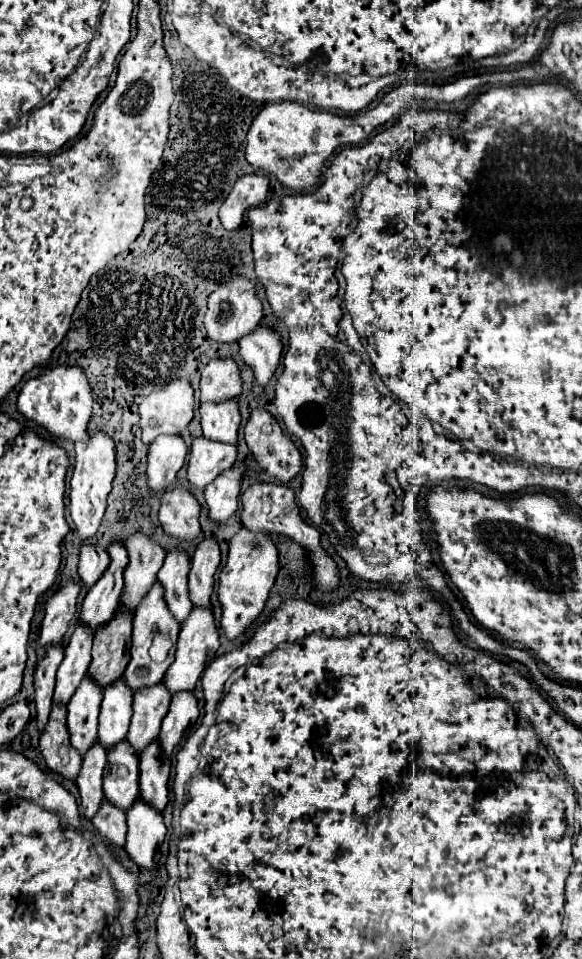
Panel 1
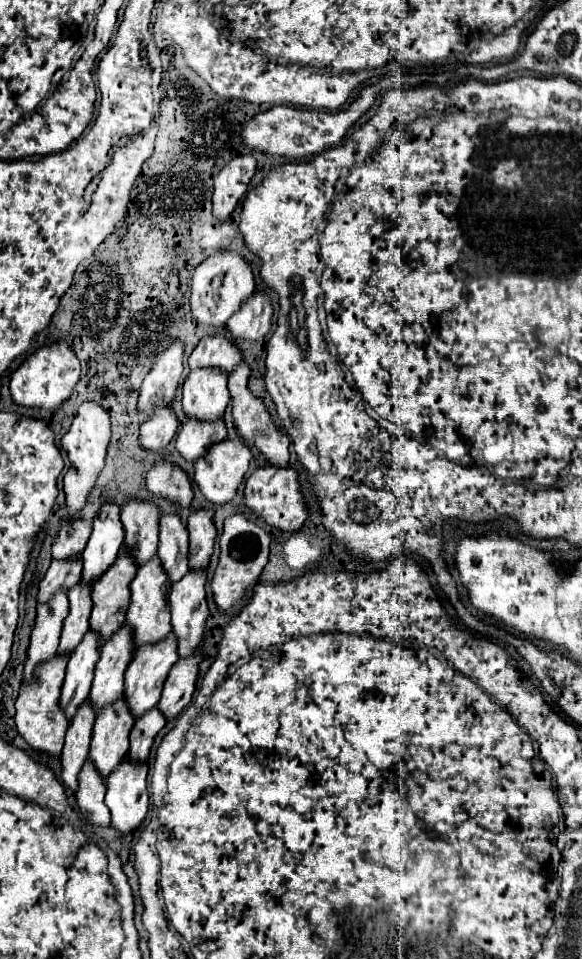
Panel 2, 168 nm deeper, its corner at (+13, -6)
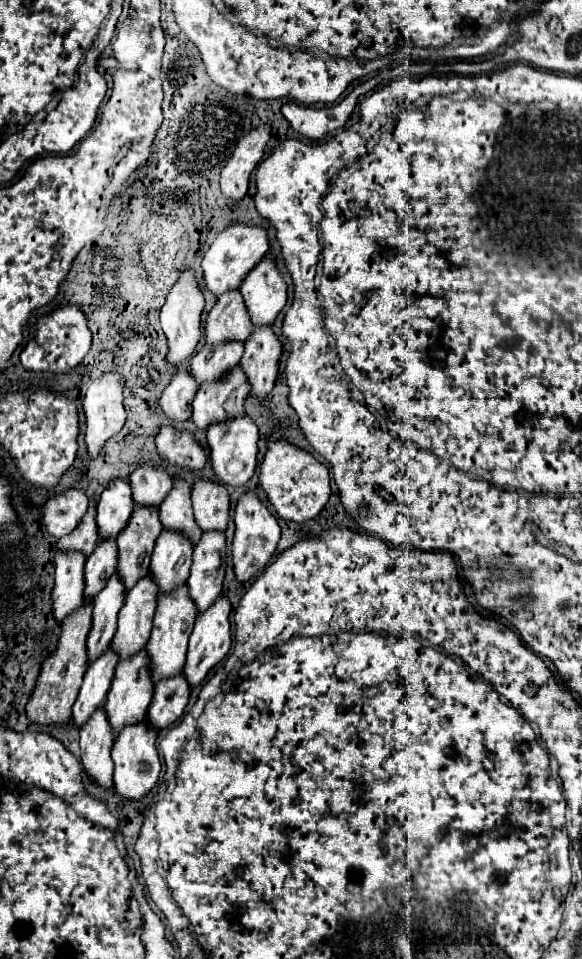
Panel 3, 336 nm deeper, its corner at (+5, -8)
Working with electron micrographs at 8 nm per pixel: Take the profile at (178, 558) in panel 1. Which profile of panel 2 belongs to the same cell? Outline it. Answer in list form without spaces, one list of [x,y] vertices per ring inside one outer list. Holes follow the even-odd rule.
[[[178,513],[160,517],[158,557],[168,571],[168,579],[176,583],[188,573],[188,531]]]

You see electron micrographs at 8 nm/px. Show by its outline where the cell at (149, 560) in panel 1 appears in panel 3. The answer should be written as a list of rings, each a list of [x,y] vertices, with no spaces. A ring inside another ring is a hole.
[[[148,463],[134,469],[128,481],[132,489],[132,499],[138,507],[158,509],[172,489],[172,479],[168,477],[166,469],[152,467]]]

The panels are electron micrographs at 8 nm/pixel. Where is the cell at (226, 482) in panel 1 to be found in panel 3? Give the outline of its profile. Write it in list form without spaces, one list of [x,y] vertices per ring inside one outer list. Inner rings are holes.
[[[248,415],[242,419],[234,419],[230,423],[218,423],[210,427],[206,433],[210,447],[210,461],[214,469],[214,479],[226,487],[244,487],[256,471],[256,455],[258,455],[258,427],[252,423]]]

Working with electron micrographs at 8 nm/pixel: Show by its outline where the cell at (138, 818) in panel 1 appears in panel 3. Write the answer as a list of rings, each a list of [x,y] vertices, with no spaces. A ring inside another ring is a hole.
[[[142,721],[138,727],[126,727],[122,735],[114,741],[112,749],[112,761],[114,761],[114,789],[122,799],[128,801],[140,801],[146,797],[158,783],[160,775],[160,757],[156,751],[156,731],[148,727],[146,721]]]

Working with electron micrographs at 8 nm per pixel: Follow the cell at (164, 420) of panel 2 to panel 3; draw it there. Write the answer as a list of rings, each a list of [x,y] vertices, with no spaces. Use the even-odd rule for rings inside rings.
[[[176,371],[170,385],[164,389],[160,397],[160,409],[172,425],[180,425],[190,419],[190,403],[198,391],[192,375],[186,371]]]

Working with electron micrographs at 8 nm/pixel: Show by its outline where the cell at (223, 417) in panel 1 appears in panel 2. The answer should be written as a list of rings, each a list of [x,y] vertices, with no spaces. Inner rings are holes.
[[[192,369],[182,383],[184,413],[202,421],[222,417],[230,403],[226,381],[228,375],[222,369]]]

